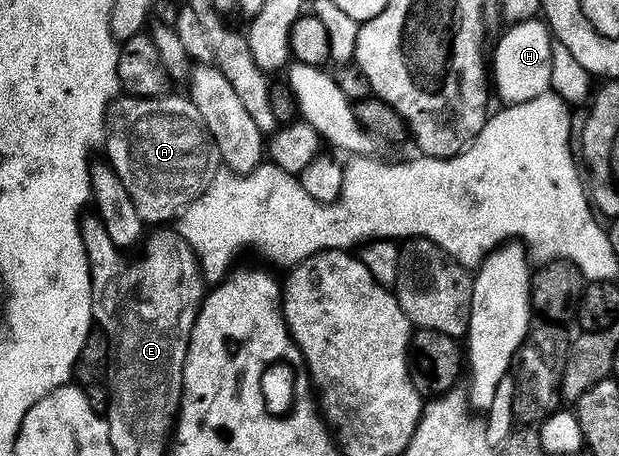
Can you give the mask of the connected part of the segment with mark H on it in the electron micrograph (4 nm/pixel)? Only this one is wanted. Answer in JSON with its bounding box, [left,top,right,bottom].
[492,17,556,104]

